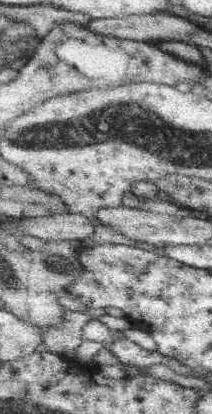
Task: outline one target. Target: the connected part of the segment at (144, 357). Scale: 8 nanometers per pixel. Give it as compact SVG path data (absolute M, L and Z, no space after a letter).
M115 336L113 345L109 345L107 348L117 359L125 365L133 366L149 366L155 364L164 364L172 369L177 374L187 374L188 368L175 360L175 358L167 358L159 351L151 352L144 351L138 343L135 341L129 341L125 337Z

